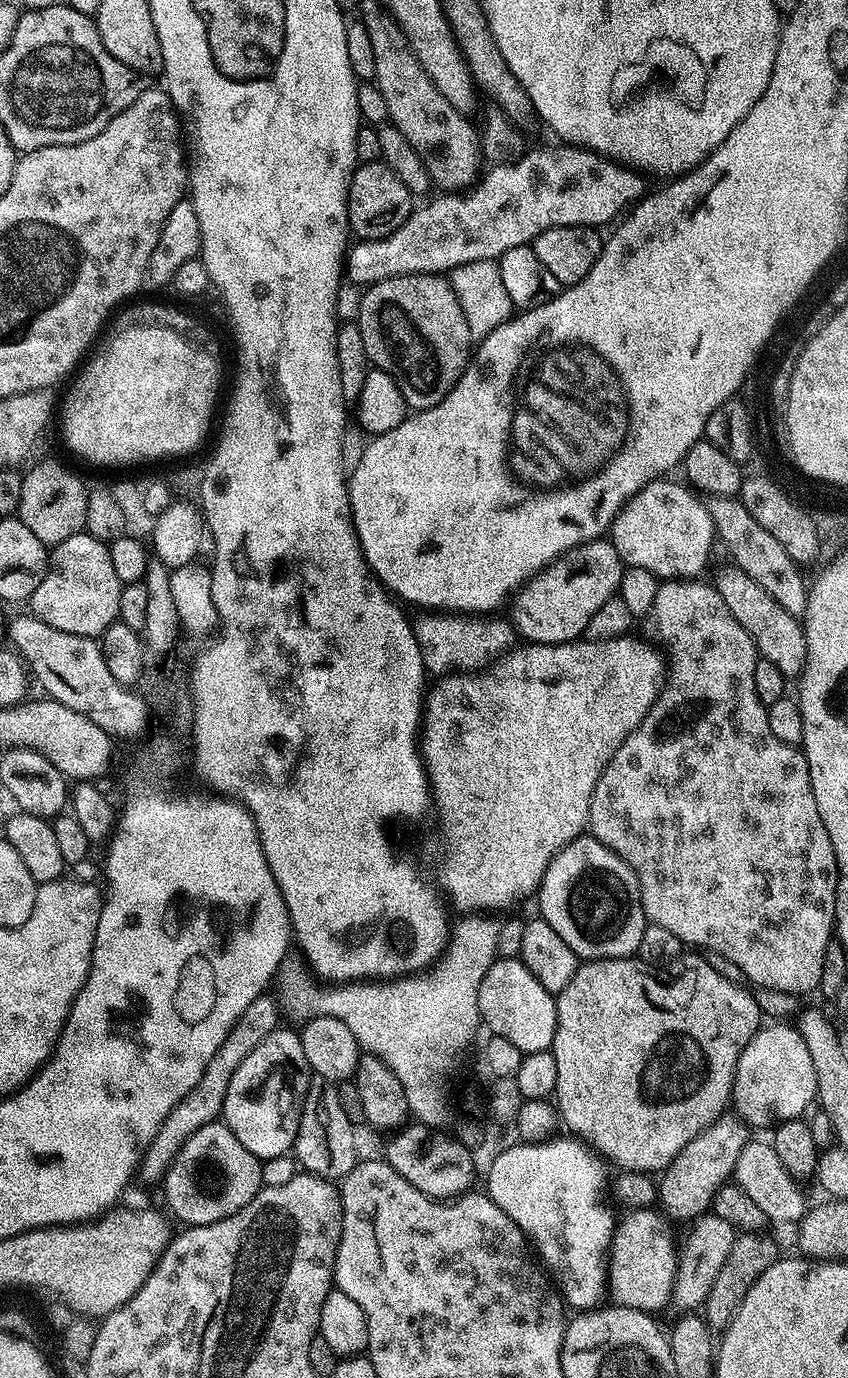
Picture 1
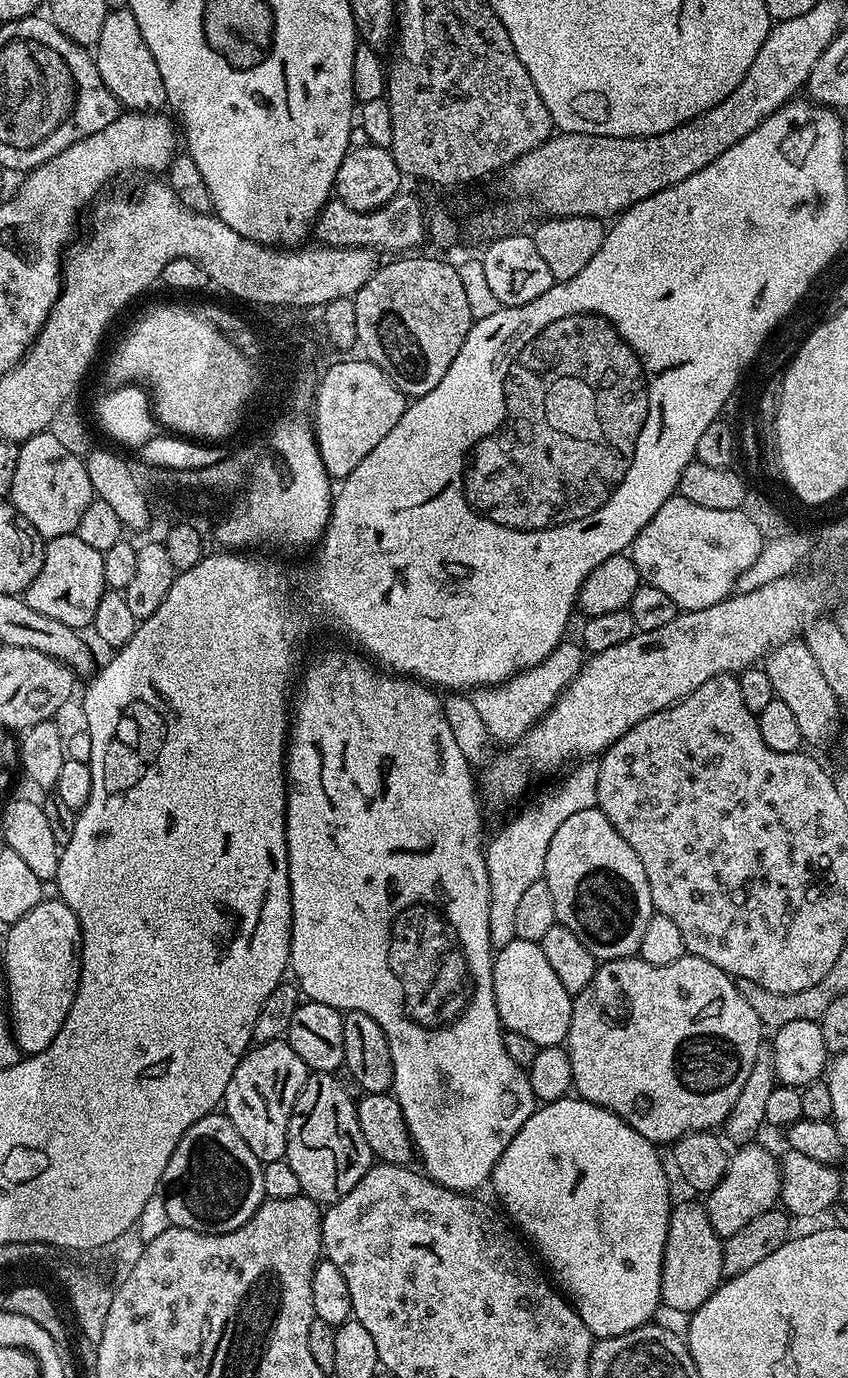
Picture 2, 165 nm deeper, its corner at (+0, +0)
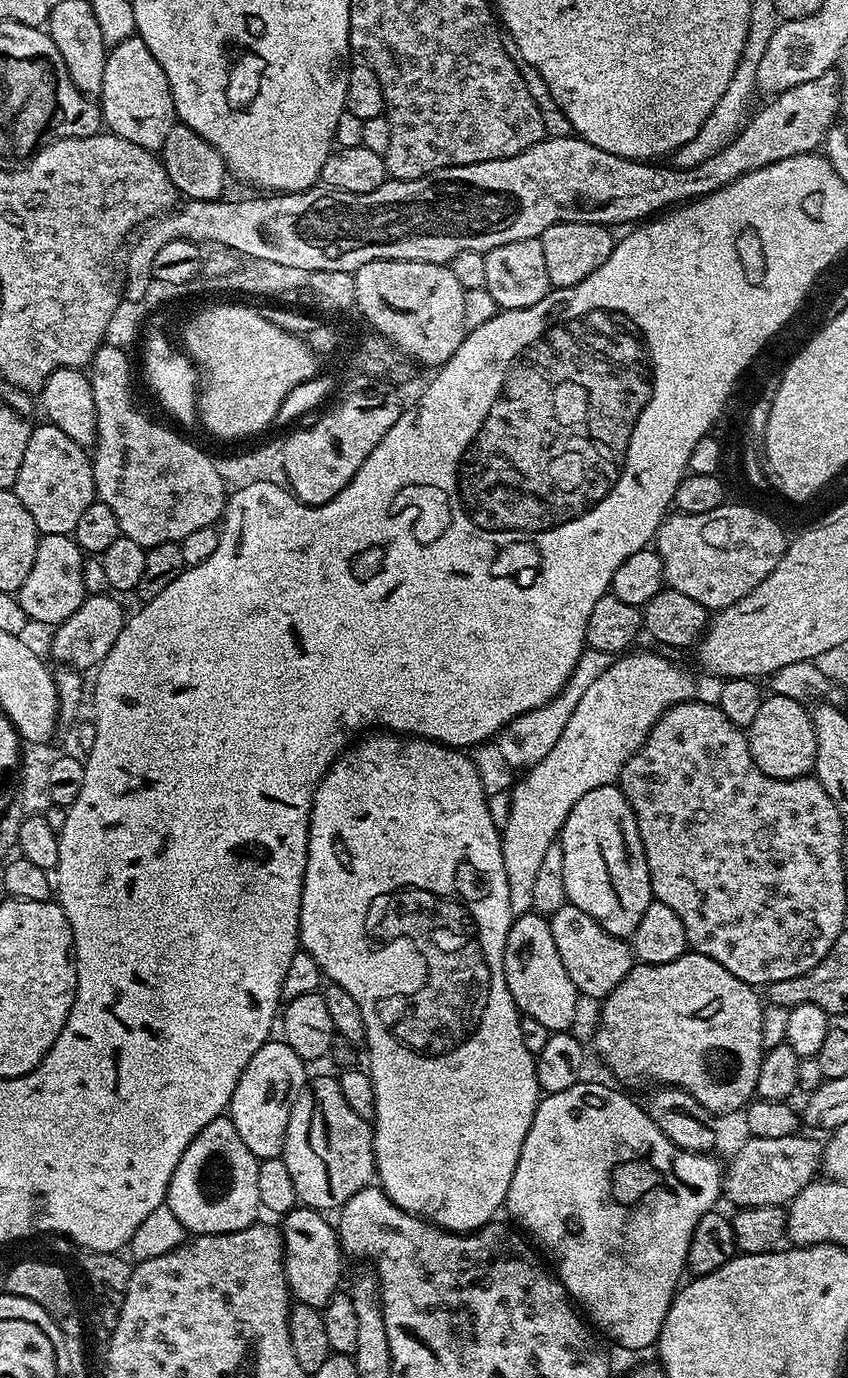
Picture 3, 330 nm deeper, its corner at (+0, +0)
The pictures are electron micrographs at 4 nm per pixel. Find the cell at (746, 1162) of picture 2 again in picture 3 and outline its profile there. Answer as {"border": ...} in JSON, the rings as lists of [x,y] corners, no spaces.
{"border":[[[797,1134],[786,1138],[745,1139],[745,1144],[723,1169],[723,1195],[737,1209],[758,1206],[787,1206],[807,1184],[817,1179],[822,1168],[821,1141]]]}

